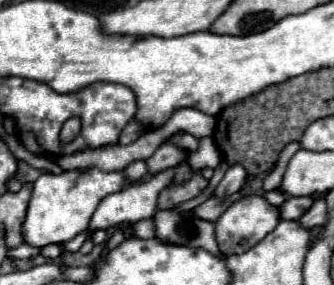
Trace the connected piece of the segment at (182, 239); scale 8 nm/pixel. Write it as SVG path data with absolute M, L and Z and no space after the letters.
M157 211L155 213L155 237L167 243L177 245L189 245L209 251L215 257L223 257L219 251L219 245L215 241L215 225L211 221L203 221L193 215L193 211L175 213L169 211Z

